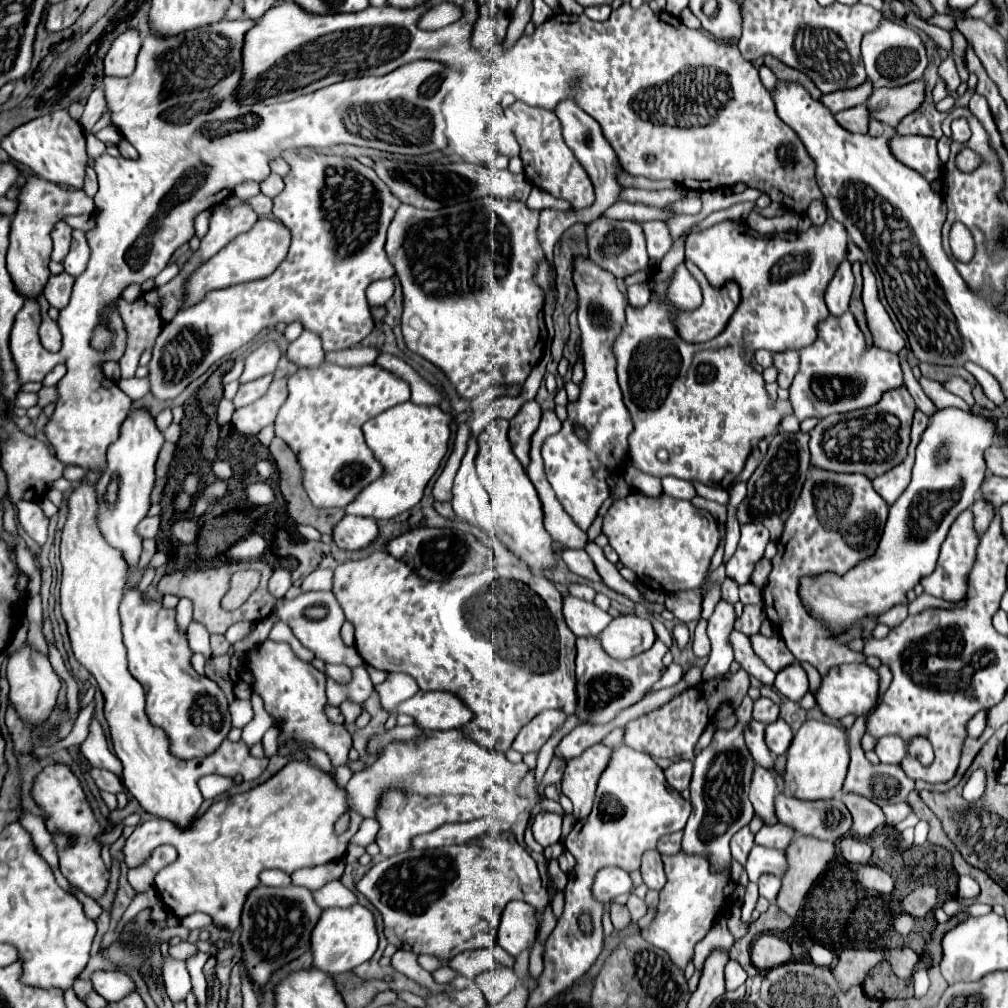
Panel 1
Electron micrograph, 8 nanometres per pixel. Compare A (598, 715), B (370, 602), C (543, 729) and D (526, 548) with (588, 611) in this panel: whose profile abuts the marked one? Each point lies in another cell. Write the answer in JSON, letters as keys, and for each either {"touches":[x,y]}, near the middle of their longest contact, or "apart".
{"A":{"touches":[586,636]},"B":{"touches":[565,620]},"C":"apart","D":"apart"}

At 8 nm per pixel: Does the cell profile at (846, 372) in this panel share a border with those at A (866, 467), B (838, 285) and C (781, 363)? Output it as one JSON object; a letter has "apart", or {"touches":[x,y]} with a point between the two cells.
{"A":{"touches":[862,407]},"B":{"touches":[839,315]},"C":{"touches":[796,371]}}

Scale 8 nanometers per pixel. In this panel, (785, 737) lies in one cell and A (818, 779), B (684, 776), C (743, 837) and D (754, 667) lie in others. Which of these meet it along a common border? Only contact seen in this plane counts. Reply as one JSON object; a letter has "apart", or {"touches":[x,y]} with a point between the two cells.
{"A":{"touches":[790,743]},"B":"apart","C":"apart","D":"apart"}

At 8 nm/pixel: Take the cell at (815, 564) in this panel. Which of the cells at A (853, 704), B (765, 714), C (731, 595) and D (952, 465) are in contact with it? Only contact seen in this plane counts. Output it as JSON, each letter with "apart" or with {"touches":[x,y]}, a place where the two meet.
{"A":{"touches":[842,664]},"B":"apart","C":"apart","D":{"touches":[838,574]}}

